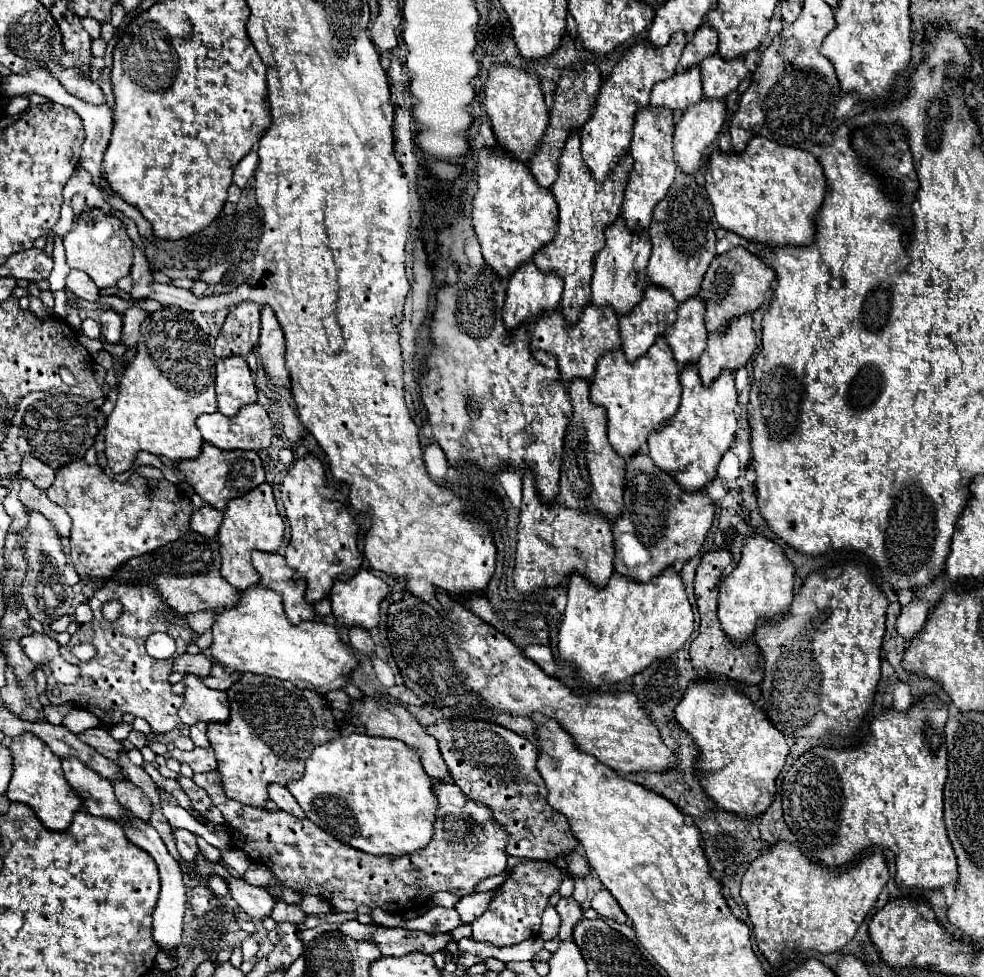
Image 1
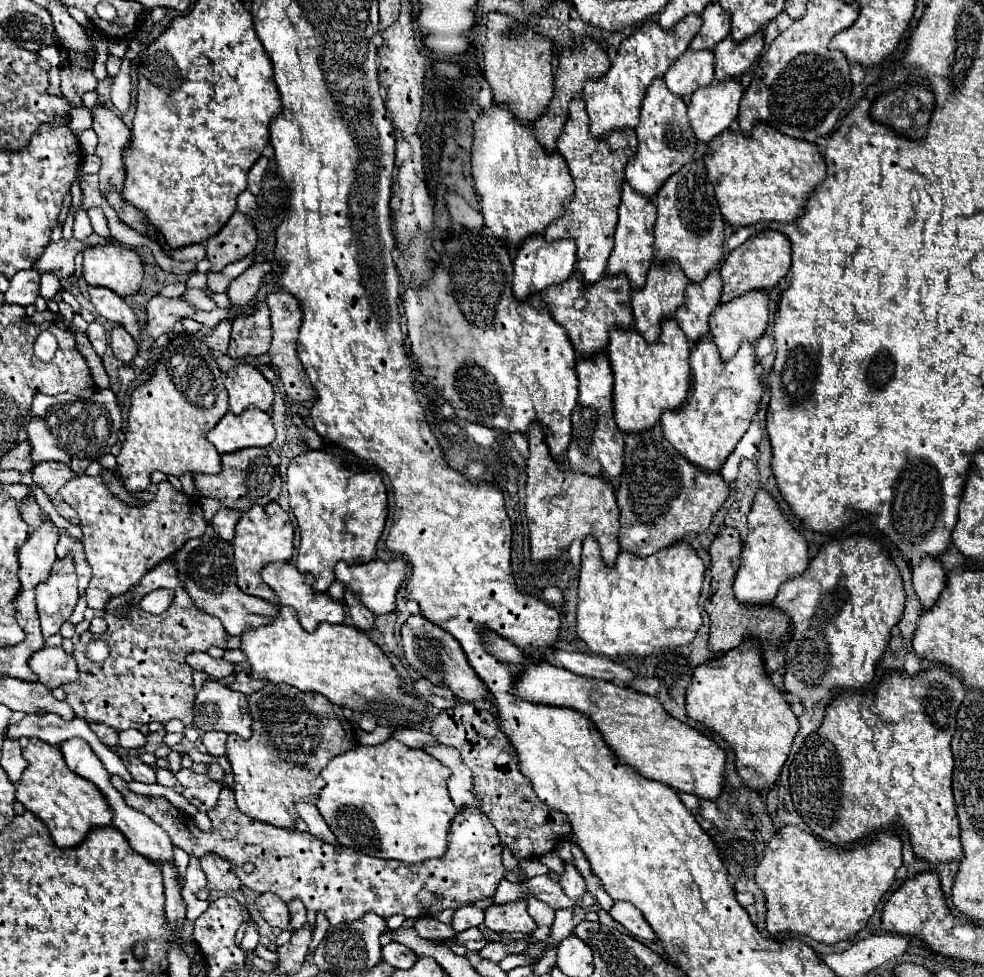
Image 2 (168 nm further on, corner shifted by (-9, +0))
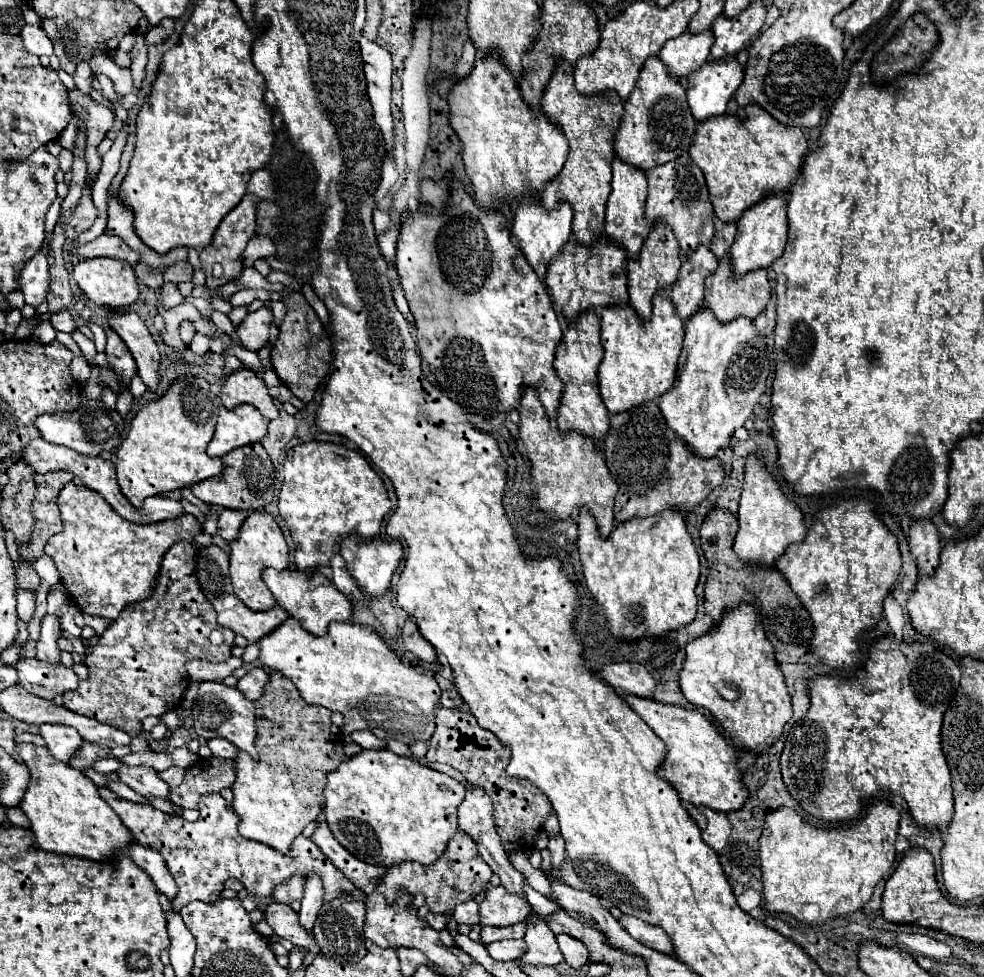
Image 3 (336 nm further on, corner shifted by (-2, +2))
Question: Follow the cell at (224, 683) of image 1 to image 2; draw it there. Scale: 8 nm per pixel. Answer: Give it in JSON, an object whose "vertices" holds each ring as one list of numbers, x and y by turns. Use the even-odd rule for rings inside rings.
{"vertices":[[243,670,243,672,235,674,235,680,229,688,237,690,237,692,243,692,243,694,251,694,251,692,257,692,259,688,263,688,263,684,265,684,265,680,257,680]]}

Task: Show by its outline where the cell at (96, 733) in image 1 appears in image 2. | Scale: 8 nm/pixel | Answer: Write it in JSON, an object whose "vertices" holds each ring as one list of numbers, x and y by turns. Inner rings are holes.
{"vertices":[[123,754,121,756,123,764,127,766,127,770,131,772,131,776,137,780,137,782,147,782,147,784,153,784,155,782,155,770,147,764,143,764,137,756,129,756,129,754]]}

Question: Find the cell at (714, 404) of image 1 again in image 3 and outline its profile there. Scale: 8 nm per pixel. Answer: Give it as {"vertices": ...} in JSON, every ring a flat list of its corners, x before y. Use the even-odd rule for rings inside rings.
{"vertices":[[700,306,692,318,686,320,686,338,682,356,678,362,678,374,668,392,660,396,660,410,668,422,668,426,684,438,684,442,698,454,698,456,716,456,720,448,730,444,730,438,736,428,744,426,746,418,754,412,760,396,766,392,766,380,772,370,772,362,768,358,768,348,756,330,754,322,748,318,734,318,728,324,716,322,716,316,706,308]]}

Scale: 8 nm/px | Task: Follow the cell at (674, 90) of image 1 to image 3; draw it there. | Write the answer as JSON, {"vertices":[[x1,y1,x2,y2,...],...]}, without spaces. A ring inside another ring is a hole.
{"vertices":[[704,30,698,34,684,32,668,40,658,56,670,68,670,74,678,78,688,76,690,72,698,70,708,60,712,42,714,42,712,30]]}

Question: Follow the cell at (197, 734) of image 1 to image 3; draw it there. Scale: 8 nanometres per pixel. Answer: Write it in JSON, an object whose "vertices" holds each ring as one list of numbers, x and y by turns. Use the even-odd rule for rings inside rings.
{"vertices":[[208,740,208,748,212,750,212,754,214,756,220,756,220,758,230,758,230,760,234,760,236,758,236,754,238,754,238,750,236,750,236,746,232,746,230,742,224,742,224,740]]}

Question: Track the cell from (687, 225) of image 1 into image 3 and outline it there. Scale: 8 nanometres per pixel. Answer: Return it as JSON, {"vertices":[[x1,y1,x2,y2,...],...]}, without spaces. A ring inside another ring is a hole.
{"vertices":[[688,154,674,158,672,162,654,166,646,172,648,176,648,198,646,218,650,222,666,222,680,242,684,254,692,252,700,244,710,244,714,236,714,208,708,200,706,182,702,170,690,160]]}

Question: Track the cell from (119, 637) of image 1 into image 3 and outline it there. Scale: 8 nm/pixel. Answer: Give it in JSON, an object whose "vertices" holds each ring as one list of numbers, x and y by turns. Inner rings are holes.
{"vertices":[[176,542,168,554,164,556,158,582,154,586,152,598,144,602,136,602,132,606,126,606,124,612,110,624,110,628,100,636,98,644,92,648,92,652,86,656,84,664,88,666,88,678,80,682,80,686,74,692,64,694,64,706,76,714,94,718,102,724,120,726,122,730,128,730,128,734,134,738,138,736,142,728,142,720,146,716,162,716,164,712,176,710,182,704,182,694,188,684,188,674,184,664,194,658,202,658,208,662,224,662,232,656,234,646,234,632,224,628,224,642,212,644,210,632,218,628,216,612,212,610,212,604,208,598,204,598,204,592,200,590,198,578,196,578,196,556,198,548,192,542]]}

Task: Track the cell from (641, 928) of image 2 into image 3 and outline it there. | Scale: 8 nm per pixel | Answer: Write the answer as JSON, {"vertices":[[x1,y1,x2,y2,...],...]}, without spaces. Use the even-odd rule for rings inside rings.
{"vertices":[[622,916,620,918,620,924,626,928,626,932,636,938,638,942,650,946,652,950,658,950,662,954,668,954,668,956,674,956,674,946,672,946,672,940,670,936,660,928,660,926,652,926,652,924,646,924,638,918,632,918,632,916]]}

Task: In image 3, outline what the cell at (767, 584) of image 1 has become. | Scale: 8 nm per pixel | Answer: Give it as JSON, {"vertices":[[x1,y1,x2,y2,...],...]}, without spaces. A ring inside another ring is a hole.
{"vertices":[[750,454,746,458,738,520,740,520,740,528,736,534,734,552,740,556,740,560,756,560,760,564,774,564,790,544,802,542,806,536,804,516,800,508,788,498,782,486,774,480,774,476,766,468,760,454]]}

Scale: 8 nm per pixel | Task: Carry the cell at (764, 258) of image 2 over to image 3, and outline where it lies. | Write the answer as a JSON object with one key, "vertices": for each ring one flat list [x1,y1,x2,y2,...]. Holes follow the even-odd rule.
{"vertices":[[778,192,772,194,760,202,756,202,756,206,748,208,740,220,738,220,738,234,736,240,730,248,730,258,732,258,732,266,734,266,734,274,742,276,746,272,752,272,756,268,770,268,770,264,780,258,780,254,784,252,784,246,788,242,788,218,786,218,786,192]]}

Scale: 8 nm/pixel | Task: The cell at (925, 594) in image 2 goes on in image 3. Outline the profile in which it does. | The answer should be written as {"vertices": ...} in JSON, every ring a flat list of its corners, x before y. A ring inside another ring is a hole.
{"vertices":[[926,518,912,520,908,544,910,544,912,556,916,558,918,572,932,574,938,566,938,558,942,550,942,538,938,528,932,524,932,520,926,520]]}

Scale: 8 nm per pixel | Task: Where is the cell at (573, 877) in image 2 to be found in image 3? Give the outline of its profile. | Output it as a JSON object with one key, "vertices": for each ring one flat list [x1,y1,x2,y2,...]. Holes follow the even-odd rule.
{"vertices":[[550,836,548,850,552,852,552,866,560,866,564,862,564,840,562,836]]}

